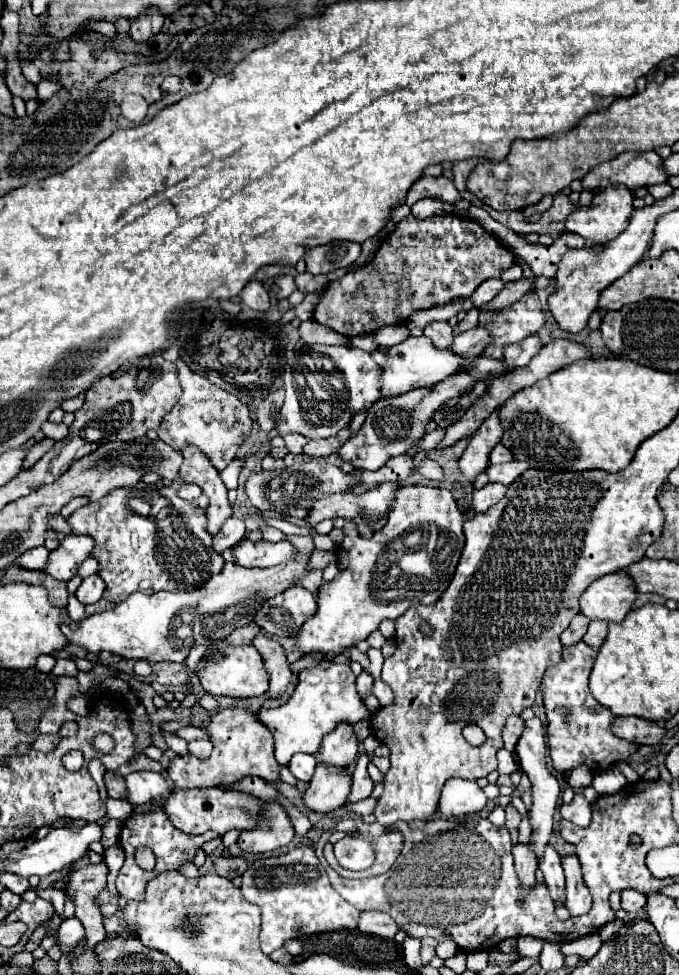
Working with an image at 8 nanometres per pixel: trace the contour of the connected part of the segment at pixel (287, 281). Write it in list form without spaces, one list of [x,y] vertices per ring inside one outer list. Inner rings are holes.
[[[280,275],[280,277],[276,277],[276,297],[278,299],[284,299],[284,297],[288,297],[292,291],[296,291],[296,283],[294,283],[294,277],[290,277],[290,275]]]

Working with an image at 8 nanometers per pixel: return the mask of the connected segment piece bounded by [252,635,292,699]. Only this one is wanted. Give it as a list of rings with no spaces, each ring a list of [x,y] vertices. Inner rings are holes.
[[[256,635],[252,645],[260,651],[262,659],[264,659],[264,667],[266,671],[270,673],[270,689],[268,689],[268,695],[274,699],[274,697],[282,697],[288,683],[290,683],[290,677],[292,677],[292,671],[290,671],[290,665],[286,661],[286,651],[284,647],[266,637],[266,635]]]

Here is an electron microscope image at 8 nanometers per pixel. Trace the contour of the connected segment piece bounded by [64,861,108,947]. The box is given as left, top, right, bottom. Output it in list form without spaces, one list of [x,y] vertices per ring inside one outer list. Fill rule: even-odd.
[[[104,861],[98,865],[82,867],[68,875],[64,893],[68,899],[72,899],[76,917],[82,921],[86,929],[88,947],[96,947],[100,941],[104,941],[102,913],[100,907],[96,905],[96,895],[106,887],[106,875],[108,867]]]

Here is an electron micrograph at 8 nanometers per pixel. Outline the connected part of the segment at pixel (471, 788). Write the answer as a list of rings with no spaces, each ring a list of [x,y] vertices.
[[[454,777],[442,789],[438,811],[444,817],[466,817],[472,813],[480,813],[486,807],[486,801],[488,799],[478,783]]]

